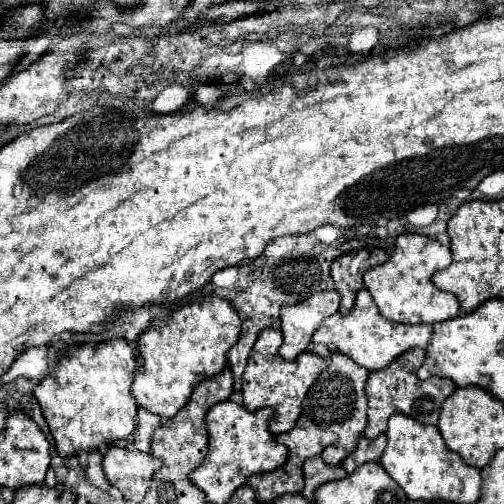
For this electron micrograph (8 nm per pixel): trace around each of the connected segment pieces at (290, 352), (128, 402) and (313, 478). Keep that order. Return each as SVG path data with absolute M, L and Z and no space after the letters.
M335 290L317 292L301 304L285 306L281 310L281 332L283 344L279 354L285 360L295 360L307 350L313 332L321 322L339 310L339 294Z
M123 338L103 344L69 348L59 356L53 372L35 386L33 394L49 424L61 458L93 452L107 446L129 446L137 426L137 402L131 396L137 360Z
M315 456L315 458L309 458L305 464L303 464L303 474L305 474L305 488L303 488L303 496L307 500L313 502L315 498L315 490L325 484L325 482L333 482L333 480L341 480L347 476L347 472L341 468L341 466L327 466L323 464L321 456Z

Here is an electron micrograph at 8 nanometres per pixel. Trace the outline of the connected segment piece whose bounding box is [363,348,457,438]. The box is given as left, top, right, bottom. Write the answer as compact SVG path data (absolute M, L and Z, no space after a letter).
M415 348L415 350L401 354L387 368L369 374L369 380L365 384L365 394L367 394L367 402L369 402L367 426L363 432L365 438L377 438L379 434L383 434L387 430L389 416L395 412L411 416L423 424L433 424L433 426L437 424L443 402L455 392L457 386L449 378L439 378L439 376L419 380L415 374L417 374L419 366L423 364L423 356L425 356L425 350Z

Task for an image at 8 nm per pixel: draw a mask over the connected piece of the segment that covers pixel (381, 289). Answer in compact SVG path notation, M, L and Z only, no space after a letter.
M401 234L397 238L397 244L395 244L395 254L387 262L375 266L373 270L367 270L367 274L363 276L363 282L365 282L365 288L371 292L381 316L391 320L391 322L401 322L401 324L445 322L445 320L451 320L451 318L455 318L459 314L459 302L457 302L457 298L453 294L435 288L433 282L431 282L431 276L437 270L447 268L449 264L451 264L451 250L447 246L439 244L433 238L421 236L421 234Z

